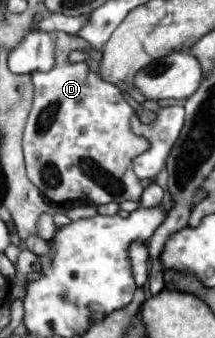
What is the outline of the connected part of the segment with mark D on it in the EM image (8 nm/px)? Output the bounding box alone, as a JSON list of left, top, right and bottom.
[23,32,149,206]

